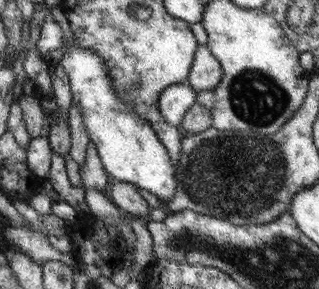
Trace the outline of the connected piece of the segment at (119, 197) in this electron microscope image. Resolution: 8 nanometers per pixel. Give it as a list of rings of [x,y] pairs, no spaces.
[[[113,180],[108,186],[108,197],[118,207],[132,217],[146,218],[151,206],[143,197],[142,190],[129,182]]]

